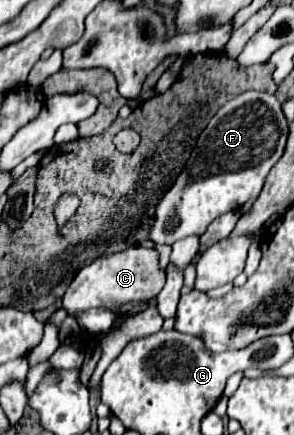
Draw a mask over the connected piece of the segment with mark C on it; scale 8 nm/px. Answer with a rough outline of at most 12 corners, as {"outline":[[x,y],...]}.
{"outline":[[154,249],[94,259],[68,285],[68,313],[144,301],[166,273]]}

